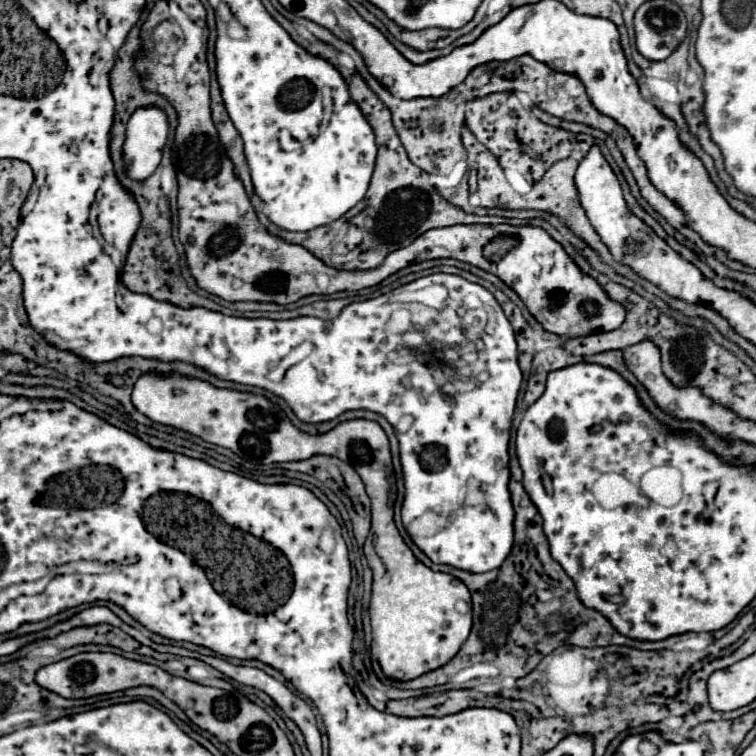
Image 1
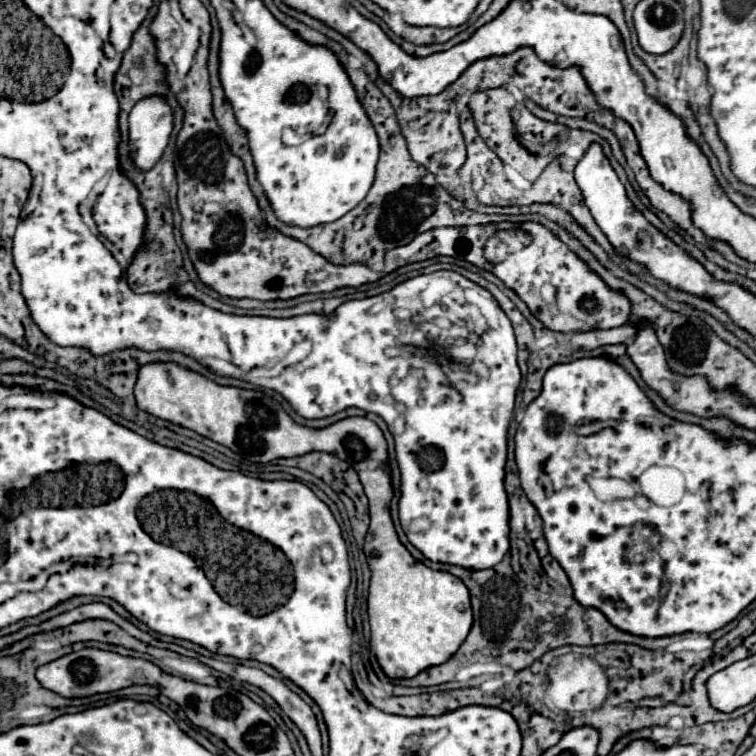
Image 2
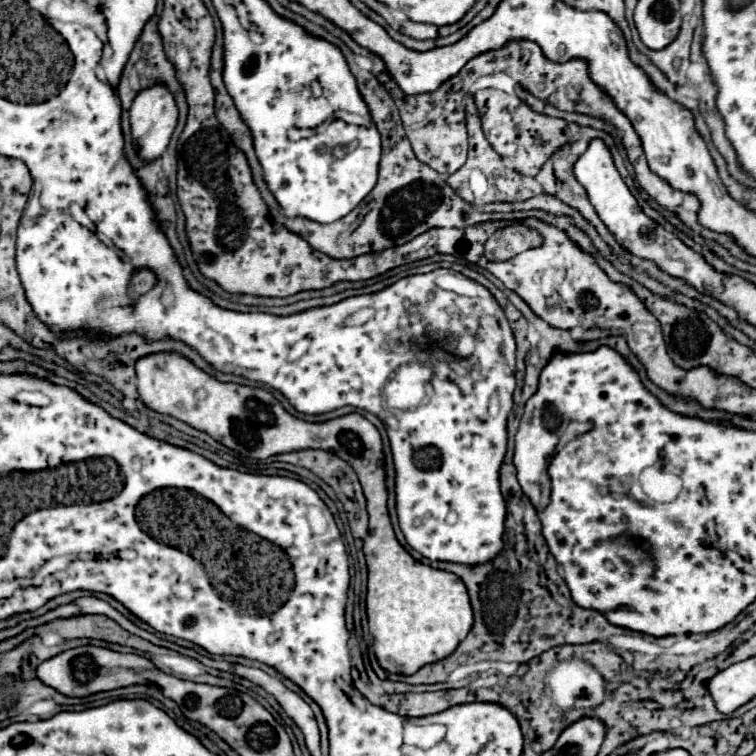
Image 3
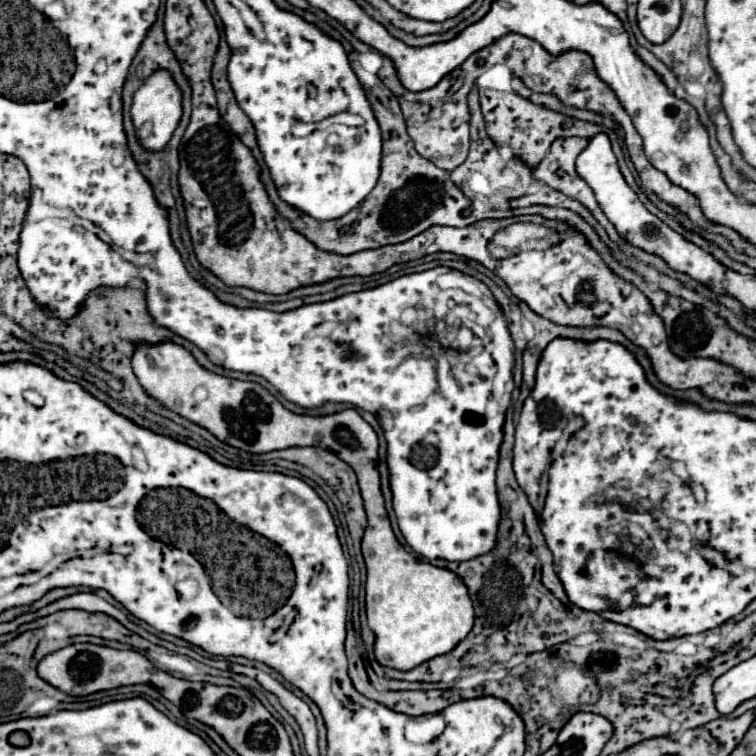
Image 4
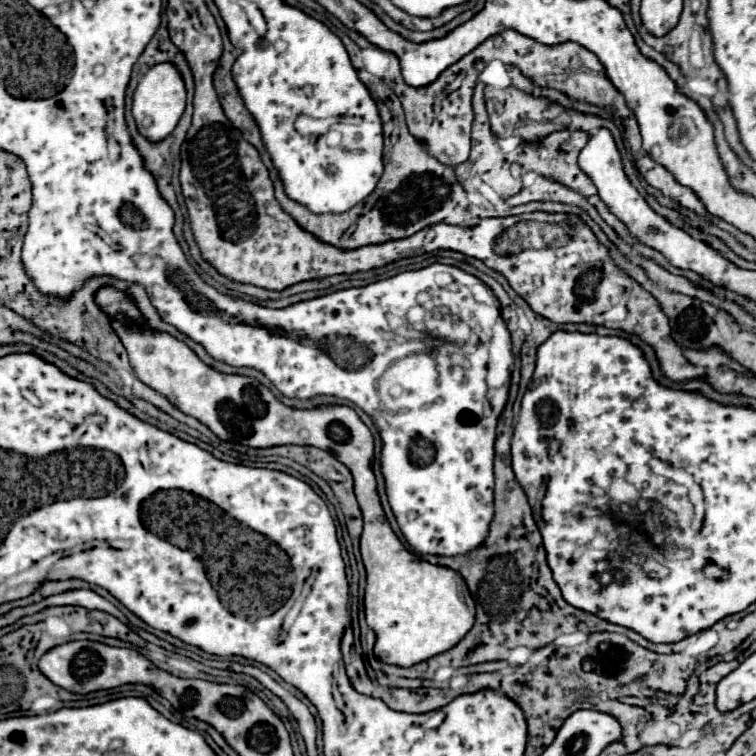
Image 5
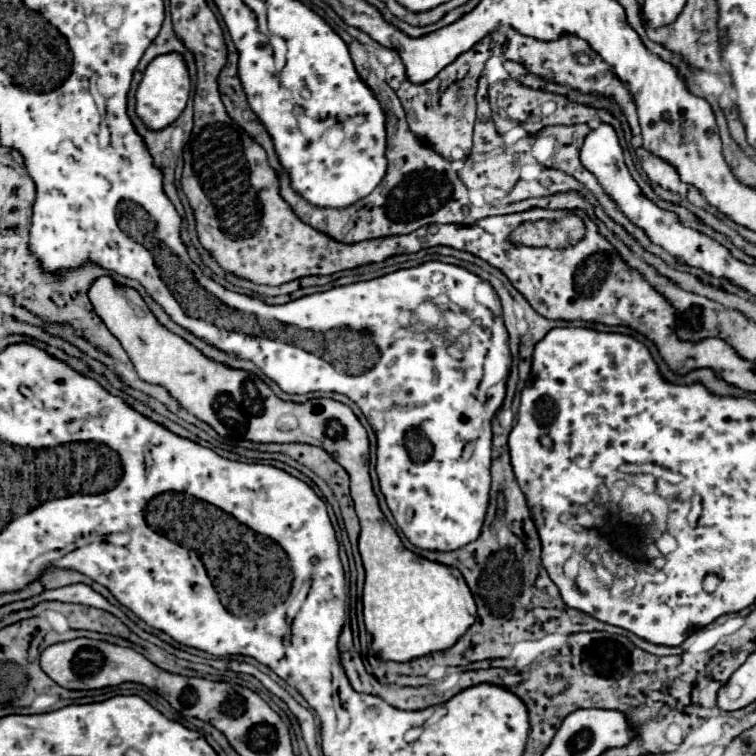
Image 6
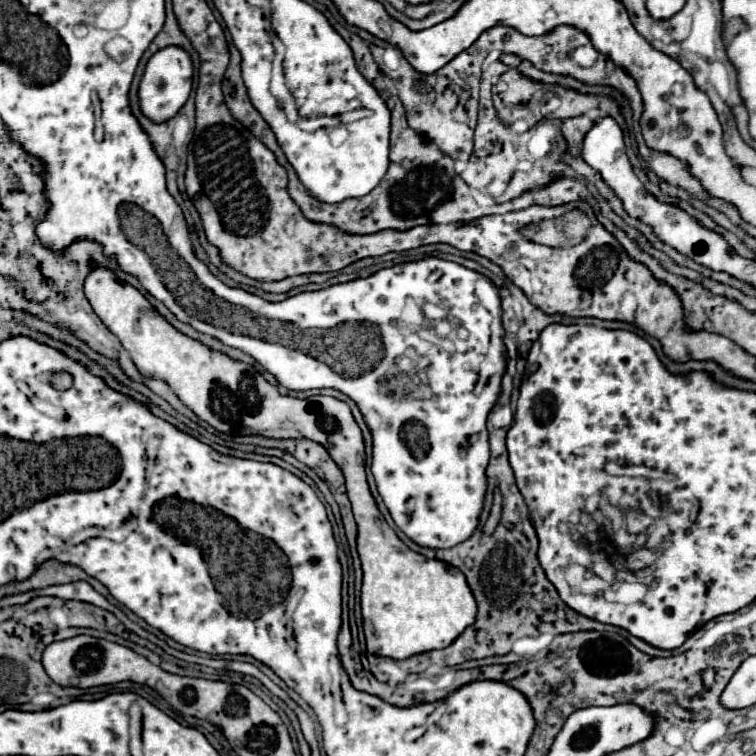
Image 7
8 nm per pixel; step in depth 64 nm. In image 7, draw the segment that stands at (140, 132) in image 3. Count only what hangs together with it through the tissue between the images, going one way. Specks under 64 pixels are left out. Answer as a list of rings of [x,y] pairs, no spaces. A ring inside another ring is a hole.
[[[164,48],[164,52],[156,52],[152,60],[148,60],[140,88],[140,110],[142,114],[152,120],[154,124],[162,124],[178,114],[178,110],[186,104],[192,90],[192,60],[188,60],[186,52],[180,52],[180,48]]]

